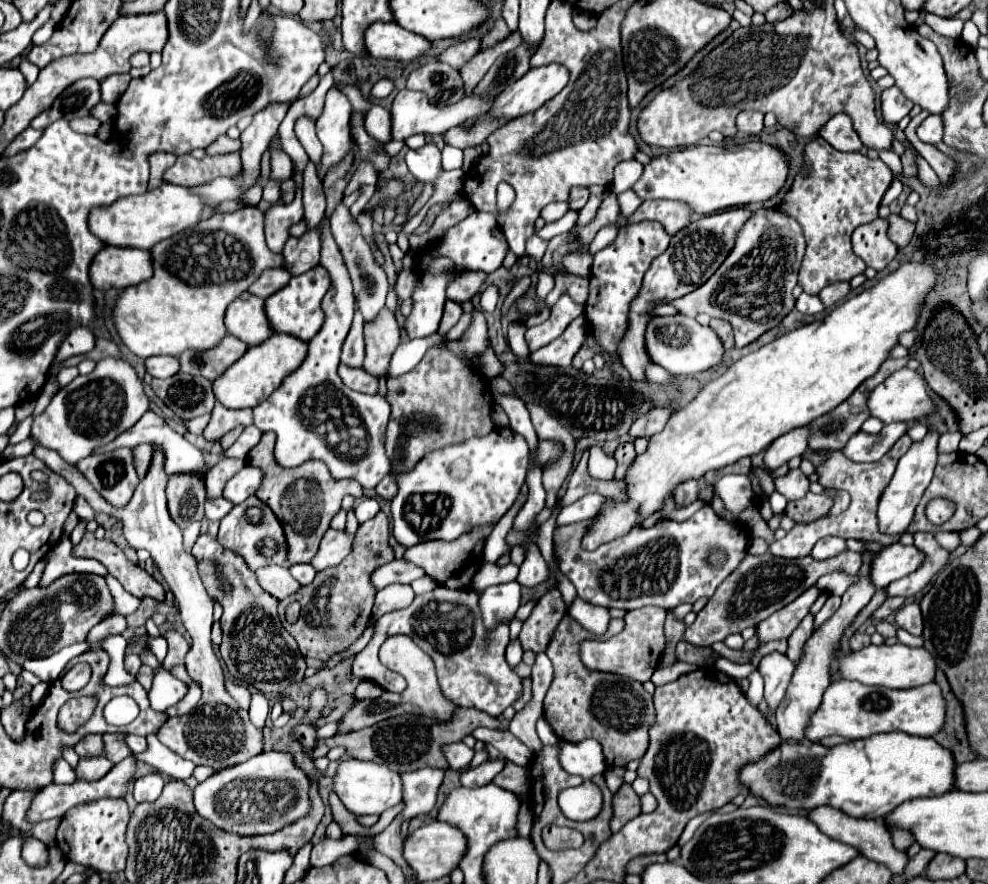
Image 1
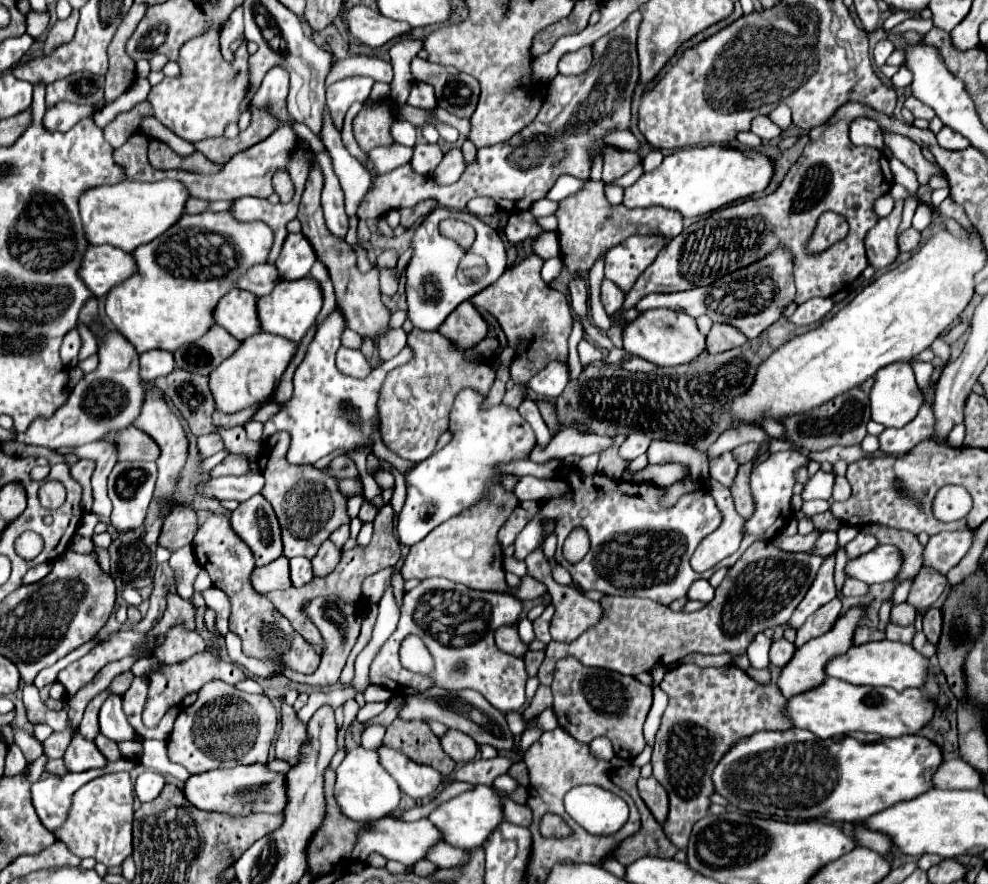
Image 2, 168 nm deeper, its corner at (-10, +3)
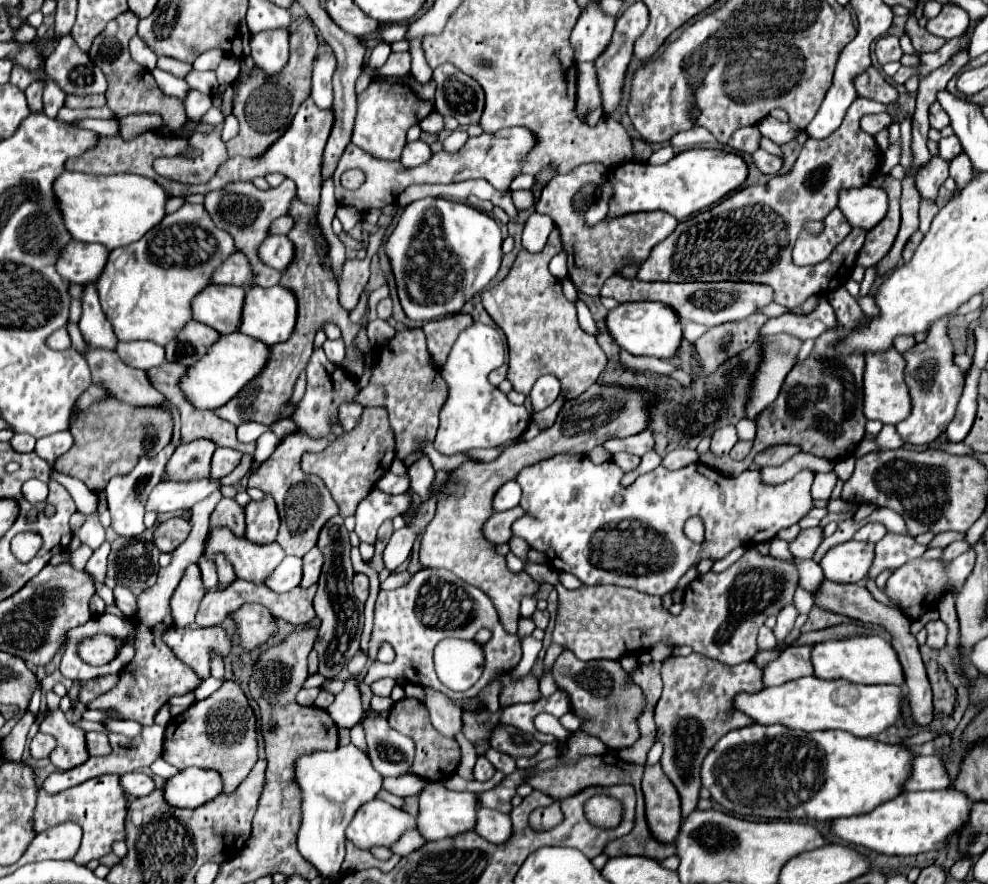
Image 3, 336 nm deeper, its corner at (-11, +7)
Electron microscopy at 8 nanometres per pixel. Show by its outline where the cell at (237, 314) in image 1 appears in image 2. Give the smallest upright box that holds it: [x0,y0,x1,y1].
[214,289,258,341]

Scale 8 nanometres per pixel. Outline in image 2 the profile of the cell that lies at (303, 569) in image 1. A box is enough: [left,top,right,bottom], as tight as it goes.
[290,557,312,587]

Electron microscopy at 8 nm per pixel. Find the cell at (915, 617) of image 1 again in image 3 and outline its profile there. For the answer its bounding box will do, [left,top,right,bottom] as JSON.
[925,619,947,649]

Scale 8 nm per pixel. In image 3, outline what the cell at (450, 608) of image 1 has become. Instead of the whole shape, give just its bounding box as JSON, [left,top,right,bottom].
[363,569,521,697]

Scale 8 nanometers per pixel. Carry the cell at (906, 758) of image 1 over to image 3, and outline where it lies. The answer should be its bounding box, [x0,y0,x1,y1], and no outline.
[701,725,917,821]

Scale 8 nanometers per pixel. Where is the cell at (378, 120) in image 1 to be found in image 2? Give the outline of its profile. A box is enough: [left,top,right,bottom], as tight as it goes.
[392,119,416,147]

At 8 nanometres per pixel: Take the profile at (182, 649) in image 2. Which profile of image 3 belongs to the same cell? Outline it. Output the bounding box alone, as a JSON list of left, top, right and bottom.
[171,565,205,627]

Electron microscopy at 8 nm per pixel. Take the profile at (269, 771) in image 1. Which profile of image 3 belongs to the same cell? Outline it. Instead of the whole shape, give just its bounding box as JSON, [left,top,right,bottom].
[165,769,223,809]

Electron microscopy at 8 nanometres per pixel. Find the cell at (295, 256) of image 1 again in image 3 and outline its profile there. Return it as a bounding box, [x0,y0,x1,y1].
[259,235,295,271]

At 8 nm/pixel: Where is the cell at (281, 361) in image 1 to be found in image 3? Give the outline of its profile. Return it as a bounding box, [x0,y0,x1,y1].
[183,331,271,409]

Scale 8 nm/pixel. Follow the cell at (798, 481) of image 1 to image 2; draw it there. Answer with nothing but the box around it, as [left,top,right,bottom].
[802,471,834,501]

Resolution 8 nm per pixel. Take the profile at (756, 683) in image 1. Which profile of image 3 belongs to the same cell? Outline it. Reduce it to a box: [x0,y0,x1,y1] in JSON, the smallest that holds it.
[757,625,777,651]

